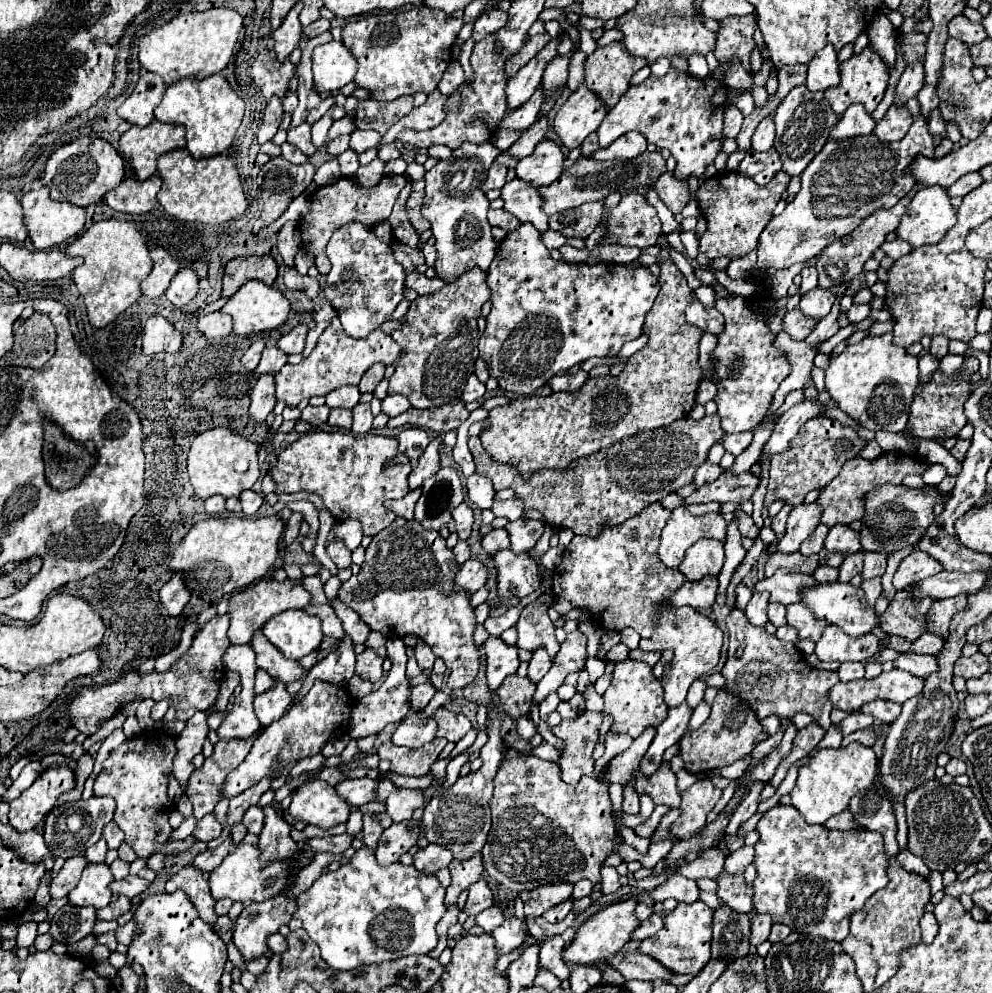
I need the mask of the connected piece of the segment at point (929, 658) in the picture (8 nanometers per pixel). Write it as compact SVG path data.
M917 653L901 655L899 659L895 659L895 667L921 679L927 679L931 673L939 671L937 659L933 655L917 655Z

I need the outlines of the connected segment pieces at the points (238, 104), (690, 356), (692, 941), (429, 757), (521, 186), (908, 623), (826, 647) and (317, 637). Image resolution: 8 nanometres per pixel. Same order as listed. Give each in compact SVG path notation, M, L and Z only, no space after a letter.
M219 73L209 77L183 77L171 83L163 95L163 101L155 109L155 119L161 123L179 123L187 129L187 149L193 157L211 157L223 153L231 141L235 131L241 125L245 111L243 99L231 89L227 79Z
M661 247L657 255L657 263L661 267L659 285L661 291L653 303L653 309L645 315L643 333L649 337L647 345L639 349L635 355L629 357L623 371L617 377L599 377L599 379L587 379L581 391L575 393L551 393L547 397L529 395L519 397L511 405L495 407L489 411L489 425L481 431L479 439L485 447L485 451L491 455L497 463L511 463L523 479L529 479L533 473L541 469L561 469L565 471L571 461L577 461L585 455L591 455L595 451L601 451L605 447L611 447L613 443L637 435L639 431L659 429L667 427L677 419L683 419L691 413L695 407L695 393L703 381L703 371L699 367L699 341L703 337L703 331L699 327L693 327L685 319L685 309L693 303L693 291L689 289L683 273L677 269L677 265L671 259L671 247Z
M701 899L695 903L679 901L673 911L663 917L665 925L657 935L643 939L639 943L639 951L657 959L663 967L675 973L689 973L697 975L711 959L709 945L711 945L711 927L713 927L713 909L707 907Z
M435 737L431 743L409 749L409 747L397 747L393 743L383 743L377 751L379 759L391 761L391 771L397 775L411 775L411 777L423 777L429 773L431 763L439 757L441 749L447 745L447 739Z
M519 177L507 181L501 189L501 199L505 201L503 209L513 213L521 223L533 223L533 227L537 227L539 231L547 231L549 225L549 217L543 211L543 203L545 199L539 193L539 187L523 181Z
M899 591L895 595L895 601L893 601L893 611L885 611L881 615L881 629L889 635L899 635L903 639L917 639L919 635L925 633L925 611L929 611L929 603L933 603L933 599L927 599L925 603L913 603L913 599L905 599L905 591Z
M827 625L819 643L815 645L815 655L821 661L865 661L877 653L877 645L879 639L873 633L851 637L839 627Z
M301 609L285 611L269 619L263 633L287 659L301 659L313 653L323 639L321 619L307 615Z

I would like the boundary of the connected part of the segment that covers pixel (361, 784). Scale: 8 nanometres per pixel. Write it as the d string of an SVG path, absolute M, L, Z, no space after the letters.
M363 777L363 779L343 779L335 785L337 793L349 803L349 805L363 805L375 799L377 781Z

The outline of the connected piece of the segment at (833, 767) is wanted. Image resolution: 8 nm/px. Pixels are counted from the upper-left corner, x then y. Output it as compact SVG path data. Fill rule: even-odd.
M851 743L839 749L821 749L807 767L799 769L799 779L791 791L791 803L801 811L807 823L825 823L833 815L849 807L849 801L859 791L869 789L877 777L877 757L871 747Z

